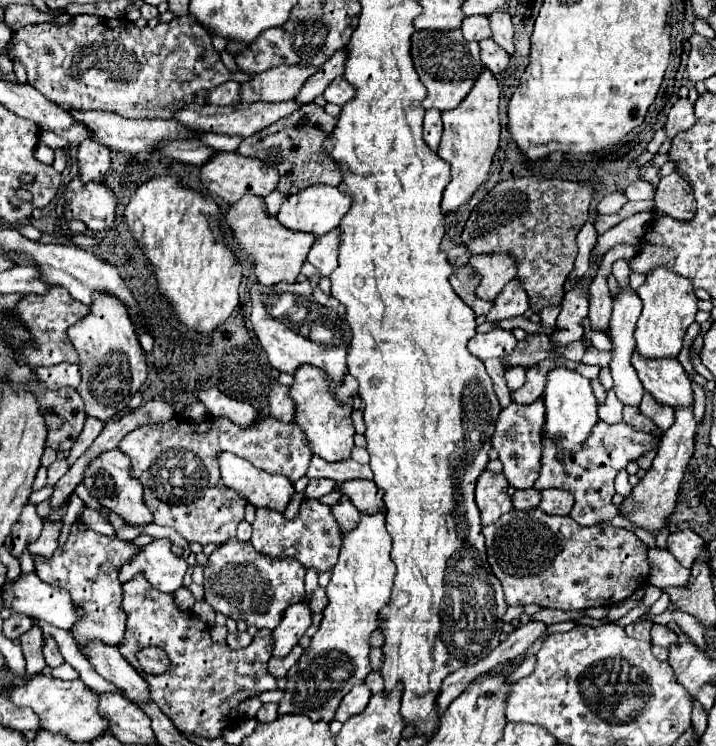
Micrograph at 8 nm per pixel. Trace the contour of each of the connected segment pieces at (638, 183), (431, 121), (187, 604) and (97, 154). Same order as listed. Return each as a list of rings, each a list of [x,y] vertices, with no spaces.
[[[634,180],[630,186],[626,186],[624,194],[628,200],[652,200],[654,190],[652,190],[652,184],[644,180]]]
[[[426,110],[424,124],[422,124],[422,136],[428,148],[436,152],[440,146],[440,138],[442,138],[442,120],[440,120],[438,110]]]
[[[180,588],[174,594],[176,594],[176,606],[182,608],[182,612],[190,612],[192,606],[194,606],[194,602],[196,602],[196,598],[192,596],[192,592],[186,590],[186,588]]]
[[[86,140],[86,144],[78,146],[78,172],[82,182],[104,180],[110,170],[110,150],[96,140]]]

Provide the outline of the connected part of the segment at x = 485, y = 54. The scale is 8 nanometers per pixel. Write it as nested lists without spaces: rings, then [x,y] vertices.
[[[482,40],[480,42],[480,54],[482,54],[482,64],[490,68],[494,74],[500,74],[508,64],[510,56],[504,48],[494,44],[494,40]]]

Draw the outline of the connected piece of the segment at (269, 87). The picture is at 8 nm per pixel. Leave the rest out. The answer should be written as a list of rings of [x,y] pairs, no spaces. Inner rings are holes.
[[[312,66],[270,68],[242,84],[242,102],[282,102],[298,96],[302,84],[316,72]]]

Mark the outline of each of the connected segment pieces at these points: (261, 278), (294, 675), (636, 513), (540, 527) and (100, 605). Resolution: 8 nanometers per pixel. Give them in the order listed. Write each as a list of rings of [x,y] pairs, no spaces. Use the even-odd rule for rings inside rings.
[[[244,196],[236,204],[232,204],[226,220],[232,226],[236,244],[254,262],[254,272],[260,284],[274,286],[278,282],[296,282],[306,262],[306,256],[314,244],[314,236],[310,236],[308,232],[294,232],[290,228],[282,228],[276,216],[270,216],[266,212],[264,200],[260,196]]]
[[[362,514],[358,526],[342,536],[338,564],[332,568],[332,580],[326,586],[330,604],[324,610],[318,632],[304,650],[296,666],[286,674],[284,698],[278,714],[306,714],[310,720],[334,720],[340,700],[352,686],[362,684],[370,666],[370,634],[378,628],[378,612],[390,602],[394,584],[394,562],[390,560],[392,538],[384,526],[384,514]]]
[[[694,406],[676,408],[674,424],[662,436],[662,442],[660,442],[658,454],[654,458],[652,470],[648,470],[646,476],[640,480],[640,484],[634,488],[634,492],[632,492],[634,496],[626,498],[624,504],[620,506],[620,514],[628,516],[636,526],[640,526],[640,528],[644,528],[652,534],[656,534],[668,522],[668,516],[672,514],[674,504],[676,504],[680,480],[682,480],[684,470],[688,466],[688,460],[694,452],[694,436],[696,436],[696,430],[698,430],[698,422],[694,420],[692,408]]]
[[[540,508],[534,510],[510,510],[502,514],[494,524],[484,528],[486,556],[494,576],[504,588],[504,598],[508,606],[528,606],[536,604],[542,608],[558,610],[586,610],[596,606],[612,608],[632,596],[638,588],[646,586],[646,576],[650,564],[646,558],[646,546],[640,538],[624,528],[614,526],[590,526],[584,528],[574,524],[570,516],[550,516]]]
[[[82,520],[72,522],[70,534],[62,546],[58,546],[52,554],[52,558],[40,558],[32,556],[36,564],[38,578],[52,584],[66,588],[72,594],[74,604],[78,604],[84,610],[84,620],[74,626],[72,634],[78,642],[78,646],[84,646],[88,640],[102,640],[106,644],[116,646],[124,636],[126,626],[126,614],[122,612],[122,584],[118,580],[118,572],[134,552],[140,552],[142,548],[120,540],[118,536],[102,536],[82,524]]]

